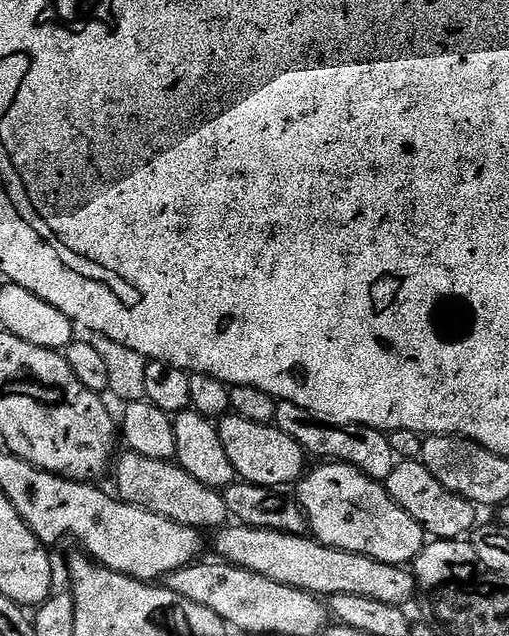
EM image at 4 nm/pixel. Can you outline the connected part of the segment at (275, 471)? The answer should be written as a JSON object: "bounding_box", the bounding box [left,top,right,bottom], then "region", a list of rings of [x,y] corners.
{"bounding_box":[217,415,307,489],"region":[[[227,415],[217,422],[217,426],[220,443],[224,443],[224,452],[235,474],[250,485],[269,489],[290,487],[301,481],[307,472],[307,453],[300,447],[300,443],[296,443],[296,439],[288,439],[288,435],[284,435],[284,431],[280,431],[273,423],[252,423],[243,417]]]}

